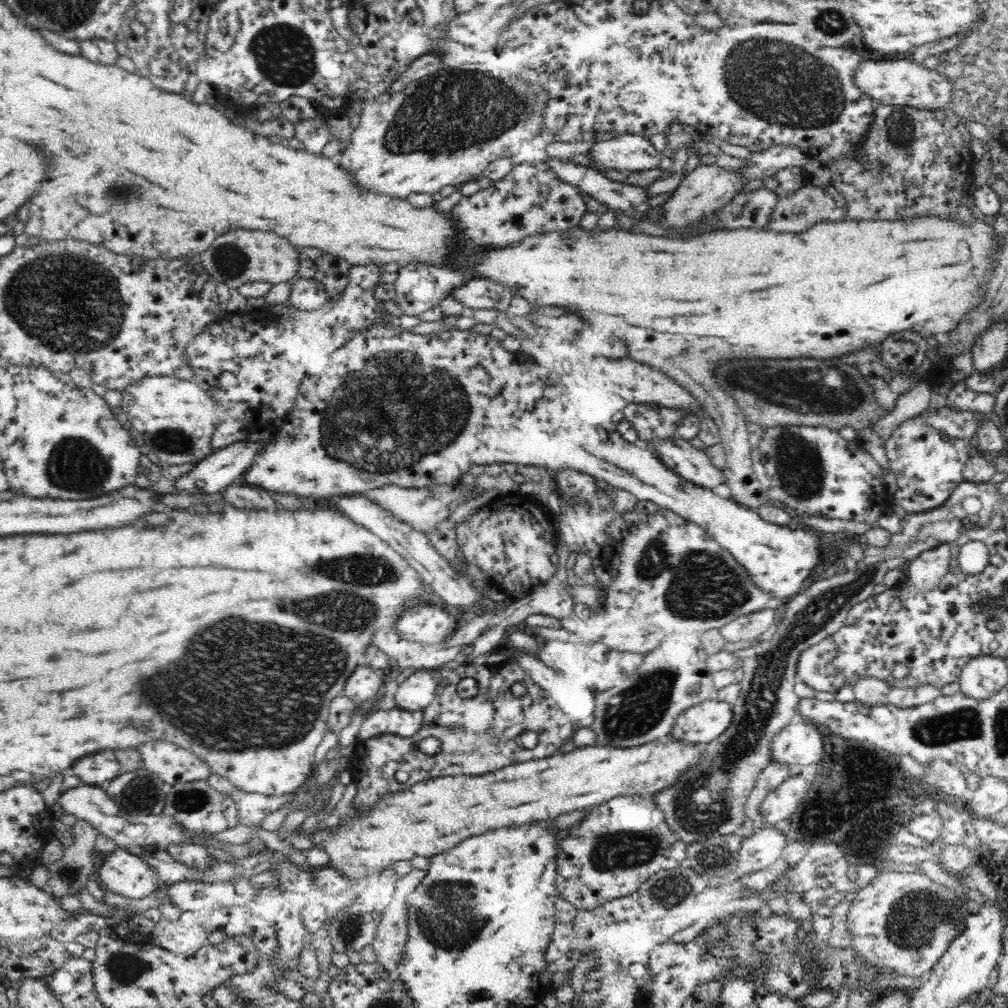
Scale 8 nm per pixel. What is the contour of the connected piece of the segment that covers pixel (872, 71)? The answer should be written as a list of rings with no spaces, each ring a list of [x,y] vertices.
[[[912,58],[898,60],[866,60],[854,70],[854,87],[882,105],[913,106],[920,110],[948,108],[952,98],[952,83],[931,63],[918,64]]]

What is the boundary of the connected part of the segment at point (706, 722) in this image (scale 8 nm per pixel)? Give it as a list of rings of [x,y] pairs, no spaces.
[[[705,700],[687,708],[671,730],[671,736],[692,744],[702,744],[716,740],[732,724],[733,705],[723,700]]]

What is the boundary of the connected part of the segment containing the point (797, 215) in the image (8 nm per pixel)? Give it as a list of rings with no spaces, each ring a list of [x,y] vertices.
[[[804,184],[792,194],[780,195],[777,205],[769,218],[768,229],[783,233],[799,234],[824,221],[836,222],[844,220],[846,214],[846,203],[844,195],[836,190],[831,184],[816,186]]]

